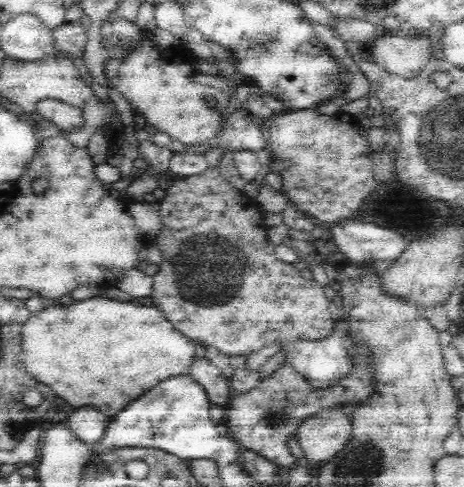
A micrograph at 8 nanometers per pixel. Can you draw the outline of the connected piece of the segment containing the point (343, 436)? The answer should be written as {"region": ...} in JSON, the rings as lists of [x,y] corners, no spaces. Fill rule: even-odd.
{"region":[[[341,408],[321,410],[306,418],[295,435],[309,467],[317,468],[349,444],[353,421]]]}

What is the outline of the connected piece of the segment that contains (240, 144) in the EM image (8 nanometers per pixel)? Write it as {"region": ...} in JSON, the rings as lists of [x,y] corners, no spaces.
{"region":[[[244,106],[244,110],[236,110],[234,114],[229,115],[230,118],[227,118],[226,124],[224,125],[224,132],[222,132],[222,137],[220,138],[220,142],[216,144],[215,148],[218,150],[224,151],[250,151],[250,152],[258,152],[265,148],[265,140],[262,134],[262,130],[260,130],[260,122],[258,122],[249,111],[246,110]]]}

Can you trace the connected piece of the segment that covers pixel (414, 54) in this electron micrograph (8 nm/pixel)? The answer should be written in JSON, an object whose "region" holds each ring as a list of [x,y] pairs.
{"region":[[[383,33],[367,44],[365,54],[390,74],[416,78],[431,58],[430,36],[411,39]]]}

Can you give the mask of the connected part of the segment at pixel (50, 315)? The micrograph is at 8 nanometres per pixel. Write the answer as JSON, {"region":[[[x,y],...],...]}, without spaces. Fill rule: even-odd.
{"region":[[[89,298],[69,305],[47,303],[27,320],[21,328],[26,372],[50,386],[74,409],[90,404],[111,418],[150,386],[178,374],[188,375],[196,358],[195,343],[176,332],[154,306]]]}

